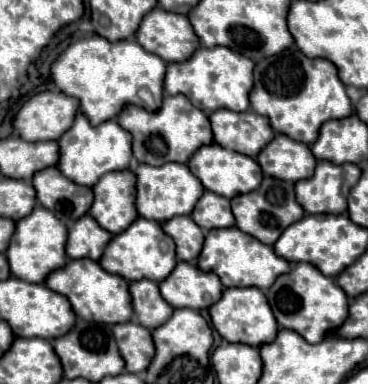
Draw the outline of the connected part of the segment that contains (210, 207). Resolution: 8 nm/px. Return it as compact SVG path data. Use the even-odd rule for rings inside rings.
M204 192L204 196L198 200L198 204L190 216L204 230L224 228L224 226L234 224L230 200L220 194L214 194L214 192Z

